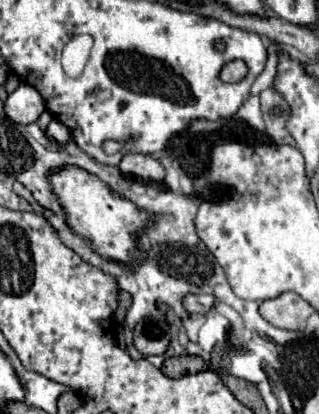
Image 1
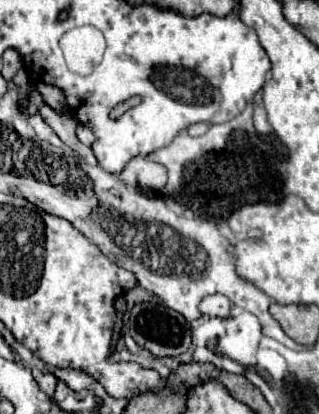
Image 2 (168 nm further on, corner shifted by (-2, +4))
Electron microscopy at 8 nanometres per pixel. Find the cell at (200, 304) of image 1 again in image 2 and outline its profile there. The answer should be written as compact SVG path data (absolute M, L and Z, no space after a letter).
M213 294L213 296L203 298L203 302L201 302L199 310L201 310L201 314L205 314L205 316L229 318L229 312L231 312L231 302L229 302L229 298L227 298L227 296Z

